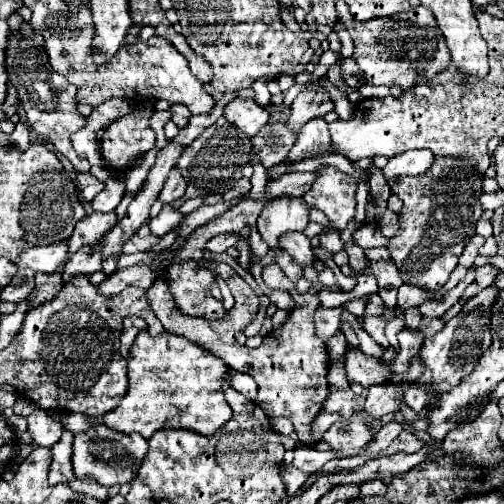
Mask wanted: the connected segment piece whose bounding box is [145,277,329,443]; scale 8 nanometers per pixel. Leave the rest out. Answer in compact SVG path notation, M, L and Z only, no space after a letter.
M157 277L153 281L153 285L149 289L145 289L145 297L147 297L153 313L163 323L165 331L187 337L189 341L197 343L211 355L217 355L221 361L225 361L225 365L231 371L251 375L259 385L257 405L269 417L277 417L277 415L289 417L291 423L295 425L295 433L299 435L299 441L309 443L311 441L311 423L313 423L315 415L319 413L323 401L329 395L329 385L327 385L329 357L327 357L325 343L315 335L315 327L313 327L313 313L319 305L319 297L311 289L305 291L305 295L299 295L295 285L289 283L287 277L285 277L285 289L291 291L295 297L295 307L291 309L287 323L285 323L285 349L263 349L263 347L249 349L249 347L237 345L235 331L229 329L231 317L205 319L205 317L185 315L175 305L173 293L171 293L171 283L165 281L163 277Z

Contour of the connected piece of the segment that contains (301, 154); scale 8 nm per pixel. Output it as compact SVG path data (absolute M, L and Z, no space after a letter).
M311 119L311 123L303 125L299 131L295 145L289 151L289 159L305 159L305 157L319 157L331 153L331 135L329 127L323 119Z

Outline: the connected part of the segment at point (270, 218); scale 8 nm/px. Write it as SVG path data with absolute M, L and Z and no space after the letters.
M277 199L271 207L263 209L257 219L257 231L271 251L279 251L281 235L289 231L303 231L309 223L307 205L303 199Z

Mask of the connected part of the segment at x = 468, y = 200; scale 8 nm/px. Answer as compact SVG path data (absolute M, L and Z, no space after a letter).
M435 157L431 169L417 177L399 177L391 187L399 195L405 207L399 213L401 227L389 241L391 257L401 275L407 275L407 283L417 285L427 291L441 291L447 283L451 271L457 267L463 247L475 235L475 223L479 221L483 209L479 205L481 179L471 161L443 159Z

